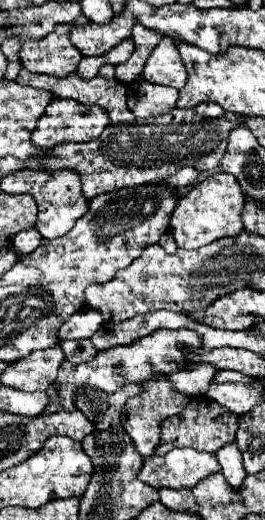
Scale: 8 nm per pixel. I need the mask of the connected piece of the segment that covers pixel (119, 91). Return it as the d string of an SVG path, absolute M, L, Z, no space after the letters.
M20 69L16 83L46 89L58 99L64 97L64 99L76 99L78 103L84 103L84 105L98 105L110 113L126 109L124 83L120 83L116 79L104 79L100 75L90 81L80 79L78 73L72 73L64 79L56 79L50 75L36 75L26 69Z

